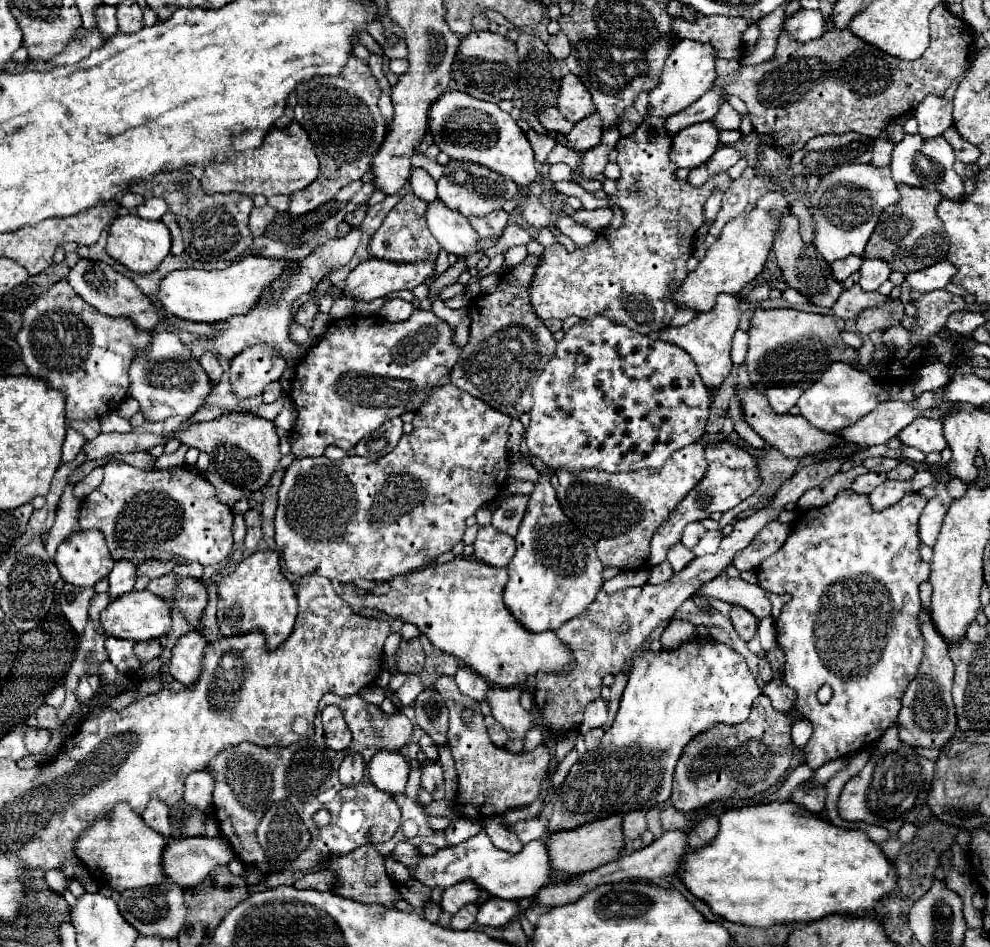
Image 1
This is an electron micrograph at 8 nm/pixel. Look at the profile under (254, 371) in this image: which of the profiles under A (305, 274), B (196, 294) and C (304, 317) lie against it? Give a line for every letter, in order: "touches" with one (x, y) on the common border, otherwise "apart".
A: touches (263, 344)
B: apart
C: apart

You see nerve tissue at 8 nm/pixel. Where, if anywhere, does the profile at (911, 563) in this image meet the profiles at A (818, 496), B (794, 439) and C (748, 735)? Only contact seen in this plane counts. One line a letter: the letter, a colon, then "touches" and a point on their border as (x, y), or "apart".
A: touches (825, 503)
B: apart
C: touches (799, 712)

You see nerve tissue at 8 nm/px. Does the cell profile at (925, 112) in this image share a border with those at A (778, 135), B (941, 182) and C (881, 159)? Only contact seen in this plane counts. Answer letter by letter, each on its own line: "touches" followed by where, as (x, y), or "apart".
A: touches (924, 98)
B: touches (929, 137)
C: apart

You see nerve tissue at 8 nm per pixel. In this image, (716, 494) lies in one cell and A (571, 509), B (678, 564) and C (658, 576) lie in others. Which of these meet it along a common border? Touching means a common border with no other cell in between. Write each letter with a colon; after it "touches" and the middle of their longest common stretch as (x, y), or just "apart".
A: touches (677, 505)
B: touches (671, 547)
C: touches (657, 563)

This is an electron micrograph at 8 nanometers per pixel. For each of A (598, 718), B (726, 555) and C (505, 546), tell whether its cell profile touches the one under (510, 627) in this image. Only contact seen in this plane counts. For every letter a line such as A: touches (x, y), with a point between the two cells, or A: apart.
A: apart
B: touches (568, 649)
C: touches (487, 563)

